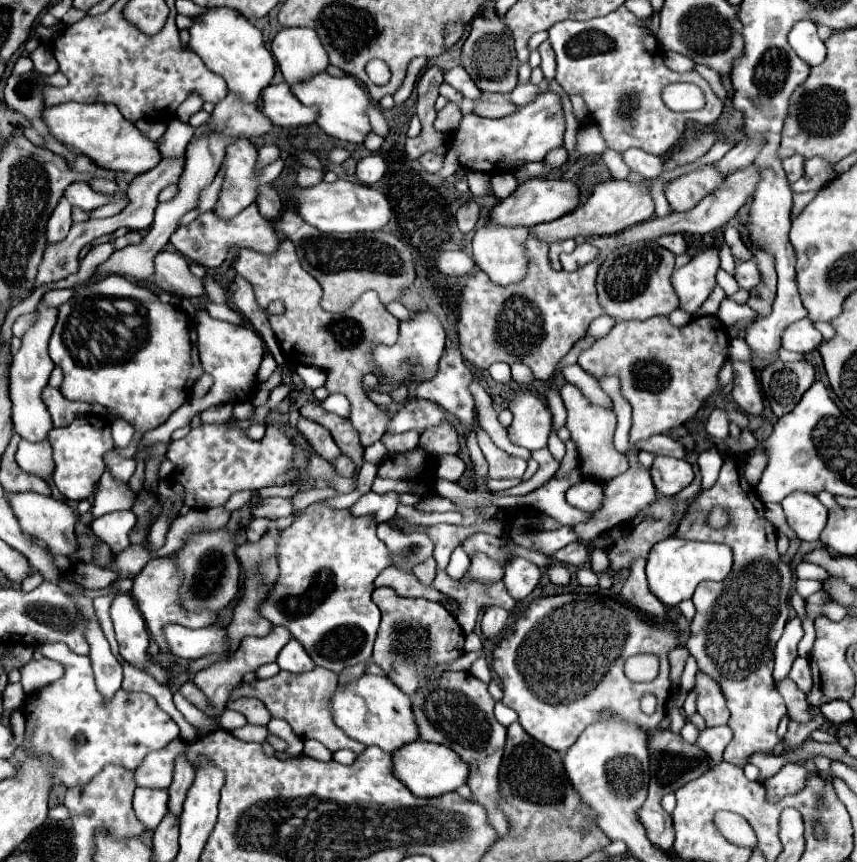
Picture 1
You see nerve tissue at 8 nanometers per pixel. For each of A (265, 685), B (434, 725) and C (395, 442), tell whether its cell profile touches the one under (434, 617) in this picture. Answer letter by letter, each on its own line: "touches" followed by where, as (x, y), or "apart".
A: apart
B: touches (424, 681)
C: apart

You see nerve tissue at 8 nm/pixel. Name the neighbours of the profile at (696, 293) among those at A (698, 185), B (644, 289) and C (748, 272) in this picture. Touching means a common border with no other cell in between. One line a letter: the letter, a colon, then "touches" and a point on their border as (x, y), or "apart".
A: apart
B: touches (674, 289)
C: apart

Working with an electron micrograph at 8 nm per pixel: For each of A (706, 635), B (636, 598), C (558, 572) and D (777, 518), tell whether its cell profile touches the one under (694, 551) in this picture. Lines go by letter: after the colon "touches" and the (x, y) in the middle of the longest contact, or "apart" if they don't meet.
A: touches (710, 542)
B: touches (650, 589)
C: apart
D: apart

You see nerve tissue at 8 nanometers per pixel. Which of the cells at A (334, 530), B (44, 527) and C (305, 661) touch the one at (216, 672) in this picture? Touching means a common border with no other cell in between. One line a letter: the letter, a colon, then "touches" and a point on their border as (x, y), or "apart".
A: touches (284, 627)
B: apart
C: touches (282, 648)

